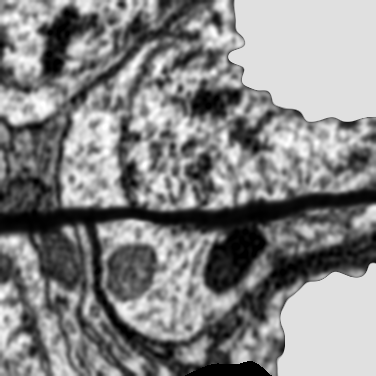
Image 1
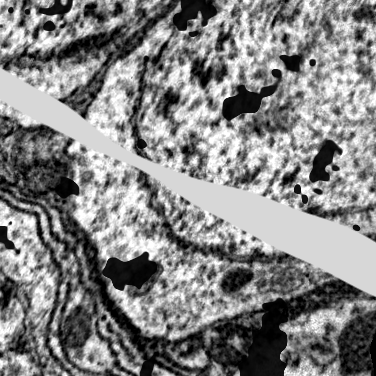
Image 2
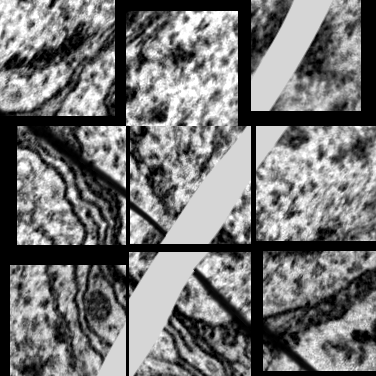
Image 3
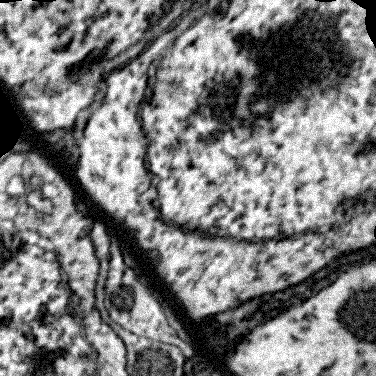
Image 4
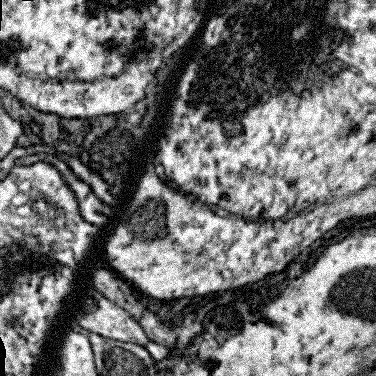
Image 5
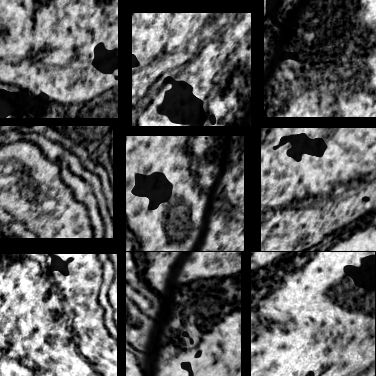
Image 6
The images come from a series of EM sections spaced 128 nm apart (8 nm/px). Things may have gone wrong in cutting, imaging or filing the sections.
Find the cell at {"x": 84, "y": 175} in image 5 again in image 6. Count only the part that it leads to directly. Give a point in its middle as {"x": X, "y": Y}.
{"x": 53, "y": 151}

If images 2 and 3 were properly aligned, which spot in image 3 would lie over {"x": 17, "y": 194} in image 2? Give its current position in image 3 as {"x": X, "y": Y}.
{"x": 34, "y": 154}

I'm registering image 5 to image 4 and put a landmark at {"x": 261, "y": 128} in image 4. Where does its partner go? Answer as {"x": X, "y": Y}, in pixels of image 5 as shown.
{"x": 256, "y": 107}

